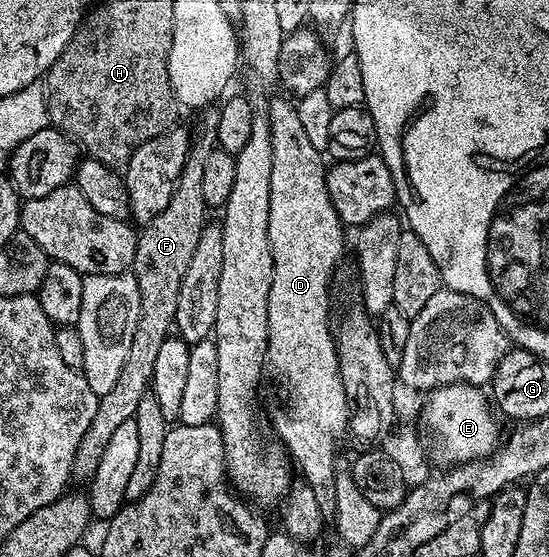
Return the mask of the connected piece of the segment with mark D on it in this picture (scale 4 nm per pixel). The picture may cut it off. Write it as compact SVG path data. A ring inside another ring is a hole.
M291 98L267 100L268 124L270 125L270 137L272 138L272 148L274 149L274 165L270 169L270 225L268 226L268 236L270 237L270 253L272 254L272 284L270 285L270 301L268 302L268 354L267 359L276 363L281 371L288 374L292 385L296 387L297 403L292 405L292 410L284 419L280 419L280 427L274 432L275 438L282 444L289 460L294 464L295 470L302 474L302 482L308 486L314 493L314 498L318 504L318 509L323 513L325 520L332 521L336 518L336 501L338 493L334 493L334 481L338 464L336 464L336 446L340 443L343 435L349 434L348 430L348 398L346 389L342 385L340 376L340 366L338 365L338 353L336 352L336 342L332 336L332 319L330 318L330 288L332 285L332 273L340 266L344 255L344 234L346 228L341 223L334 205L330 201L330 193L326 193L326 162L325 156L310 142L310 137L306 134L306 129L302 126L302 120L298 118L298 109L296 103Z

